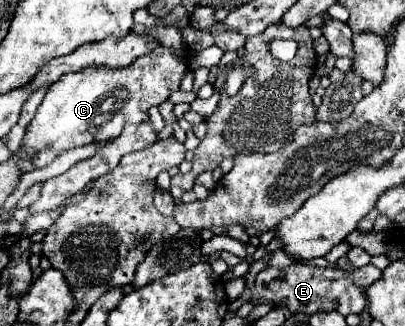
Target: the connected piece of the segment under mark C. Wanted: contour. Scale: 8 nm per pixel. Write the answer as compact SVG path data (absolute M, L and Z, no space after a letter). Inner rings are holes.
M161 45L155 47L149 55L143 55L141 59L135 59L129 67L123 67L121 71L97 71L97 67L89 67L89 71L77 71L73 75L63 75L57 83L53 83L47 89L47 95L43 103L39 105L35 117L31 119L27 133L23 137L23 145L33 149L35 153L51 147L57 155L73 149L73 147L83 147L93 141L107 141L117 137L123 131L125 123L141 123L149 119L149 107L161 105L163 101L169 99L173 91L179 89L181 77L187 71L187 59L185 59L185 49L163 49Z

